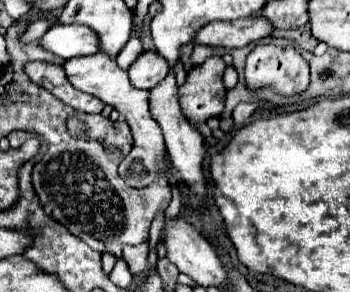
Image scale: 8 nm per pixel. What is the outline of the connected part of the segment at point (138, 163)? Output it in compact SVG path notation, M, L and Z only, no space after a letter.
M105 53L87 55L87 57L71 57L71 59L63 61L63 69L65 69L65 75L71 81L71 85L75 85L75 89L99 97L107 105L115 107L121 115L125 115L125 119L131 127L133 139L135 139L135 147L119 163L119 175L123 177L123 181L129 187L139 189L139 187L147 187L157 175L167 177L169 173L167 173L167 163L165 163L165 141L163 141L159 125L149 115L149 105L147 105L149 91L135 89L127 77L127 71L123 71L115 63L115 59L107 57Z

